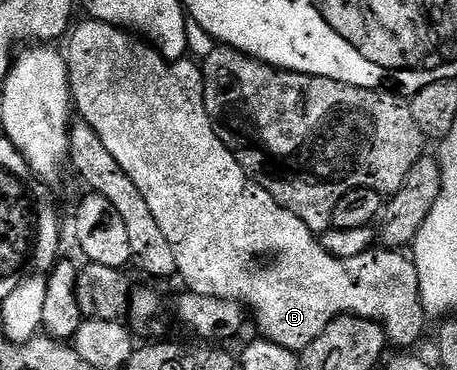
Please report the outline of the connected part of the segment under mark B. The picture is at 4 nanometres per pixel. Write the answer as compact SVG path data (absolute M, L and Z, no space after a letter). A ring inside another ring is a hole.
M86 18L84 22L81 24L78 22L68 32L67 44L69 43L69 48L64 48L63 51L69 65L69 93L72 106L75 108L76 114L77 111L81 114L78 116L83 122L91 125L91 129L95 129L95 133L99 133L99 141L103 141L103 145L107 145L107 153L111 153L111 157L115 157L115 161L119 161L119 169L123 169L123 173L127 173L127 177L131 177L135 189L139 189L139 193L143 193L143 201L147 201L147 206L151 208L151 214L155 216L155 221L159 221L159 229L163 229L163 237L167 237L167 242L171 245L171 253L175 253L177 275L189 286L186 288L192 294L234 299L236 303L240 303L245 308L251 316L252 322L253 319L257 322L256 334L260 338L271 341L275 345L283 345L283 349L291 349L298 353L309 347L311 341L315 341L315 337L319 337L319 333L323 333L323 329L327 329L329 322L338 319L341 315L358 315L360 319L370 319L372 323L382 324L385 328L386 340L392 346L394 343L397 346L394 348L397 349L412 348L409 347L412 343L420 341L421 334L425 331L427 316L421 304L417 270L408 254L397 249L380 249L381 251L370 249L359 253L359 257L337 259L331 253L327 253L314 231L307 229L307 225L303 225L303 221L299 221L299 217L295 217L295 213L280 207L275 201L275 197L271 197L271 193L267 193L267 189L263 189L259 184L253 182L249 174L241 168L239 161L235 161L235 157L227 149L227 145L223 145L223 141L219 141L219 137L207 117L205 98L203 97L205 82L201 76L200 66L196 62L193 64L189 63L190 61L170 61L154 51L148 43L134 37L128 31L122 31L120 27L100 23L98 19ZM260 255L273 255L273 260L266 267L260 267L253 260L259 258Z

